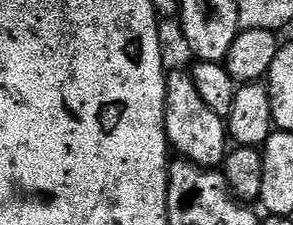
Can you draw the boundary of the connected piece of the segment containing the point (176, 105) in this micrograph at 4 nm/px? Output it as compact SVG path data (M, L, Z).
M172 71L167 77L165 130L167 143L173 149L174 155L176 152L177 155L184 156L179 158L199 170L218 169L229 151L229 137L224 121L201 102L194 81L188 73L186 76L183 72Z

